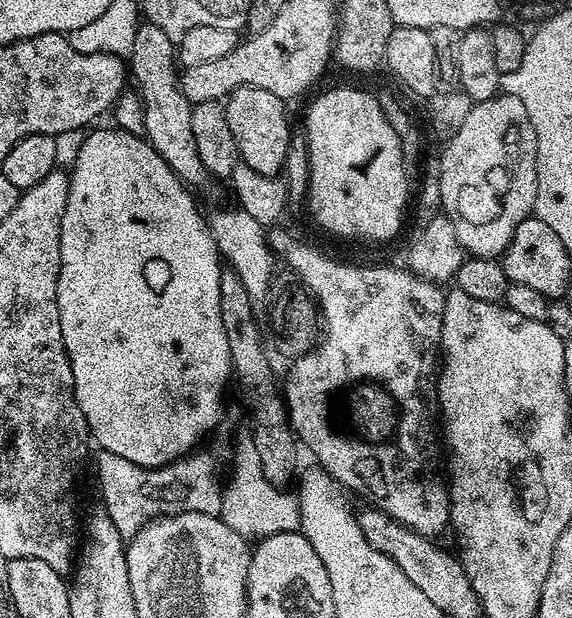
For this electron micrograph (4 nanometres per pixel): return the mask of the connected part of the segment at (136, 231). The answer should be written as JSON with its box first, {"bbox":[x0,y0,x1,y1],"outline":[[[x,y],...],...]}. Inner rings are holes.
{"bbox":[56,130,232,466],"outline":[[[93,130],[85,135],[87,138],[74,158],[74,170],[69,171],[70,191],[60,228],[60,276],[56,284],[56,304],[60,312],[60,332],[74,377],[74,395],[80,404],[80,412],[84,412],[89,437],[93,441],[95,438],[105,453],[120,456],[133,466],[168,466],[191,453],[197,447],[194,445],[217,424],[222,414],[222,389],[232,378],[228,332],[224,332],[224,320],[220,316],[220,276],[224,262],[214,242],[209,221],[204,214],[202,218],[190,195],[193,193],[172,172],[160,152],[153,150],[145,137],[129,134],[127,130]]]}

